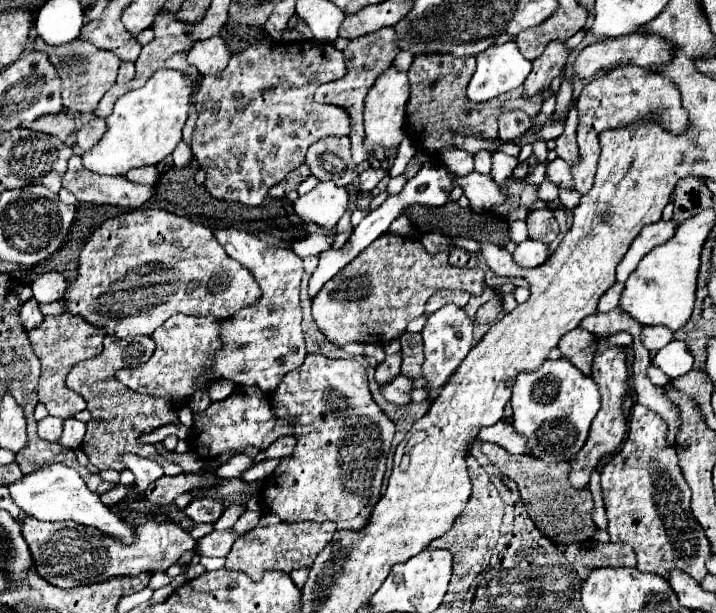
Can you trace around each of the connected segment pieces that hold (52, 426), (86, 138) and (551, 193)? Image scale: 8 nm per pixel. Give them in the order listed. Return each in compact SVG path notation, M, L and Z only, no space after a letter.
M46 416L44 420L38 422L38 436L42 440L48 440L48 442L58 442L62 436L62 426L64 426L62 418Z
M94 118L90 124L82 126L76 132L76 146L80 150L90 150L92 146L96 146L102 140L102 136L104 136L106 130L108 130L108 126L106 126L104 118Z
M548 178L544 179L544 182L539 187L538 199L544 202L551 202L558 199L558 188L555 184L550 182Z

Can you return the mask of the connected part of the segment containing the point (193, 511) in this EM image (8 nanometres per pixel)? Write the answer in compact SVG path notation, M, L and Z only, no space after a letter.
M194 498L184 512L194 522L216 522L224 512L224 506L220 500L214 498Z

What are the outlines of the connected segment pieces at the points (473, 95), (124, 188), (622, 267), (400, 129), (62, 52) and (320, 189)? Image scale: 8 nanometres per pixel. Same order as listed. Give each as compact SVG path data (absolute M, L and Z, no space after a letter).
M516 42L490 46L476 58L478 66L466 92L474 102L484 102L510 92L528 76L528 60L520 54Z
M80 156L68 160L68 170L64 174L64 188L68 188L78 200L92 204L114 204L120 208L140 208L148 202L156 188L150 184L134 184L124 176L100 176L82 166Z
M658 220L658 222L654 222L654 224L644 226L642 232L640 232L640 234L636 236L636 240L632 242L630 250L626 252L624 260L618 264L618 270L616 270L618 282L624 284L624 282L628 280L628 276L636 270L638 262L640 262L654 246L658 246L658 244L666 242L668 238L672 238L674 232L676 232L676 228L678 228L678 224L676 224L674 220Z
M396 66L386 68L372 88L368 90L364 98L364 126L366 126L366 148L372 150L376 146L392 148L394 144L400 144L404 138L404 110L406 102L410 96L410 82L408 82L408 72L400 72Z
M74 40L64 46L54 46L50 50L50 56L52 58L48 60L56 66L58 76L62 78L62 102L72 112L92 112L98 106L100 98L116 84L118 68L122 64L122 60L116 58L116 54L100 50L84 40Z
M320 182L312 192L300 196L294 202L296 216L324 228L334 228L340 216L346 212L346 208L348 190L332 182Z

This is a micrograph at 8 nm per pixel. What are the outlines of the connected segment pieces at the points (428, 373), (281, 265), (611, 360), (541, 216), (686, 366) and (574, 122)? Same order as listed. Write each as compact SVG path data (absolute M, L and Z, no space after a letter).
M454 304L442 306L426 320L424 330L422 330L422 338L424 338L422 372L424 372L424 378L430 380L430 386L426 388L430 394L436 388L440 388L444 382L448 382L448 378L456 372L460 362L468 356L472 348L472 326L474 322L466 316L466 312L462 308L456 308Z
M236 228L218 230L216 238L226 248L228 256L238 260L254 274L256 282L262 288L262 298L256 306L248 306L222 322L222 350L216 352L214 362L208 366L206 380L192 392L190 408L194 412L202 412L212 404L208 390L214 382L232 380L238 386L258 386L262 392L272 394L282 382L284 374L302 366L306 358L306 346L300 326L300 278L304 274L302 258L298 258L290 248L262 242L256 236Z
M598 338L598 352L594 356L592 364L592 380L600 388L602 394L602 408L598 416L592 422L592 430L588 434L588 442L584 444L584 450L580 450L572 460L570 460L570 484L576 490L584 490L590 484L592 472L602 464L606 456L614 456L616 450L620 450L620 444L626 434L626 420L622 416L622 402L624 402L624 392L626 392L626 380L628 380L628 368L626 368L626 356L624 350L614 346L610 348L606 344L606 338Z
M546 206L542 210L534 210L526 218L526 226L532 240L540 242L552 242L558 236L558 222L554 218L554 212Z
M672 340L662 350L658 350L654 354L652 364L656 364L666 376L678 378L678 376L684 376L686 372L692 370L694 358L682 340Z
M572 108L568 112L568 118L566 118L566 130L560 138L556 138L556 154L558 158L566 160L570 166L574 166L578 160L580 160L580 154L578 154L578 144L576 144L576 126L578 126L578 114L576 110Z

